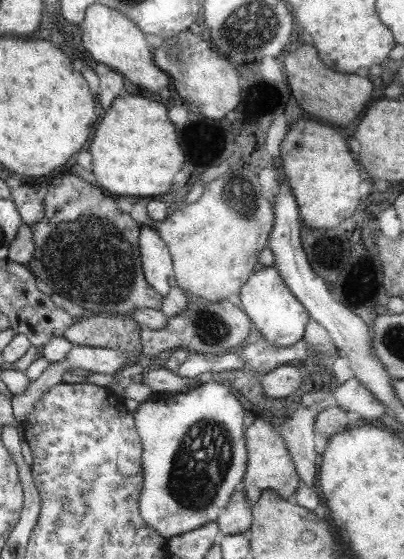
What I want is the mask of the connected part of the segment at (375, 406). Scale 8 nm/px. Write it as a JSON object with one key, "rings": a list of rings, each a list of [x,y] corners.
{"rings":[[[350,378],[341,385],[334,385],[333,397],[337,400],[337,406],[346,413],[358,413],[361,422],[379,424],[388,410],[366,388],[359,379]]]}

